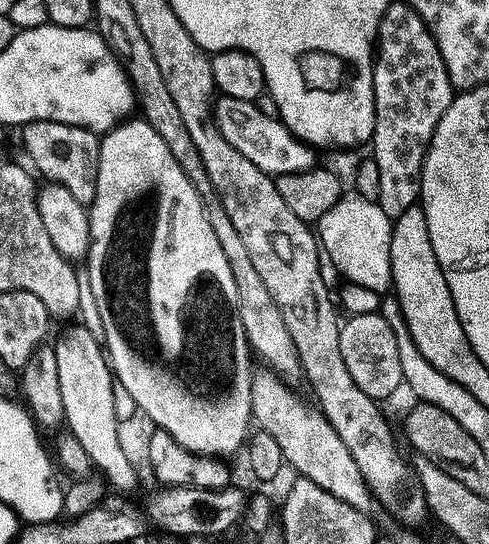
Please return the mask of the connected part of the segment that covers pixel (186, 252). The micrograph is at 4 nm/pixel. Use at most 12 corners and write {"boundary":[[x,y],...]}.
{"boundary":[[147,121],[100,139],[87,290],[120,389],[229,460],[235,272]]}

